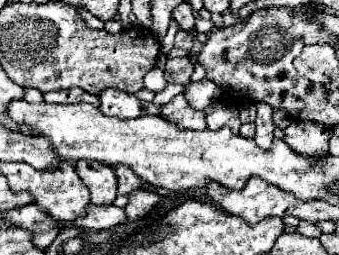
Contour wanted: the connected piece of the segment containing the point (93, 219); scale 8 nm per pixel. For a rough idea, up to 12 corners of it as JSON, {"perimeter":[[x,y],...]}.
{"perimeter":[[88,206],[74,222],[80,228],[104,230],[126,222],[116,206]]}

